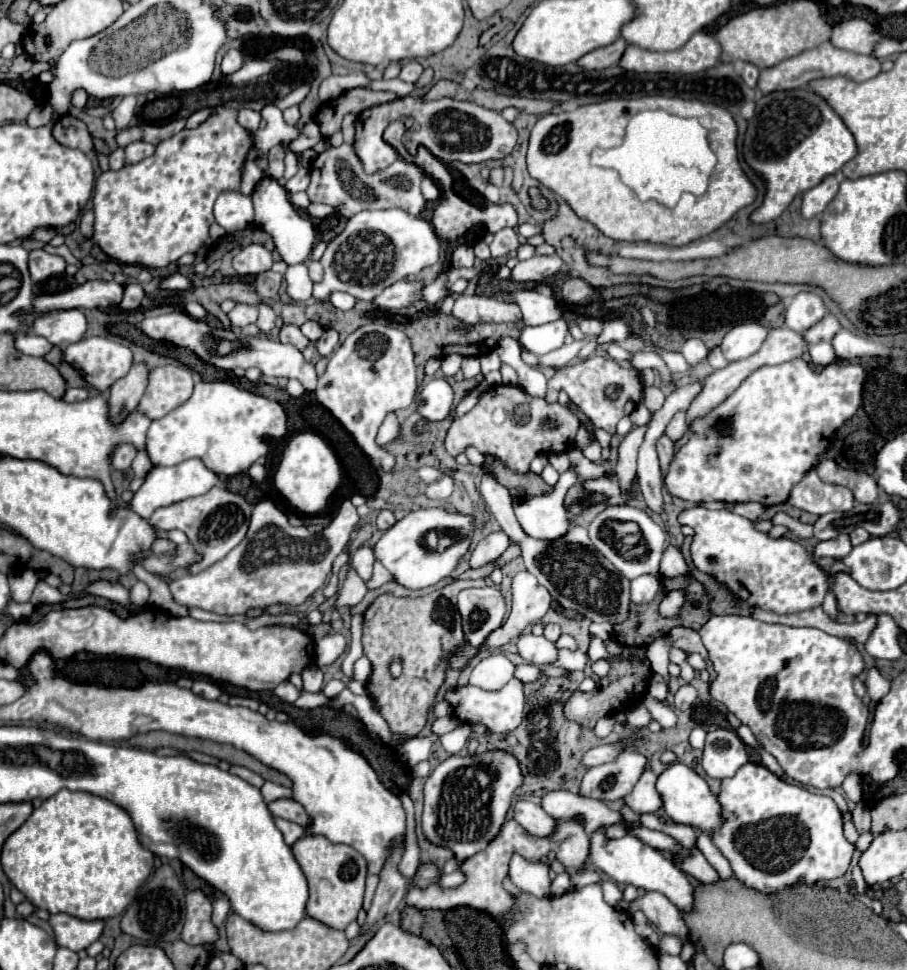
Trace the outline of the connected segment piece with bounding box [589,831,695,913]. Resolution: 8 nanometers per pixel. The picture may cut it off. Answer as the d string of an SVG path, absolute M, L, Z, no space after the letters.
M605 831L593 833L589 863L593 867L599 867L603 873L607 873L617 883L635 885L637 889L643 889L643 891L663 893L683 913L691 913L695 907L695 885L689 881L689 877L671 859L667 859L661 851L641 843L633 835L625 835L621 839L607 841Z

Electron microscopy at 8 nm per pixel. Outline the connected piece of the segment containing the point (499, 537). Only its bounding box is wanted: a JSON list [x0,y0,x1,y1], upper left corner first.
[471,531,509,567]

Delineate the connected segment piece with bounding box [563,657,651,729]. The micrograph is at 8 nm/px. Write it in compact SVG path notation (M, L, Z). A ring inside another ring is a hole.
M617 657L613 659L613 667L609 671L609 675L605 675L597 687L589 693L581 693L581 691L575 691L573 697L567 701L567 705L563 707L563 715L583 727L595 727L597 719L601 717L607 717L607 715L615 715L617 711L625 711L627 707L631 705L637 705L643 695L645 695L645 683L649 687L649 679L651 679L651 667L649 667L649 661L645 663L637 663L637 661L619 661Z

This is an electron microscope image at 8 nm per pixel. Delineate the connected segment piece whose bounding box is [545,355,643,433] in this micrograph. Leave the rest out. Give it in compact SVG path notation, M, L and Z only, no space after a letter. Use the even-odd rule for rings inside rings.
M601 355L589 357L589 359L585 359L577 365L571 365L571 367L565 367L565 369L557 371L549 379L549 391L547 391L545 401L555 403L561 389L571 397L571 401L575 405L579 405L587 413L587 417L597 427L605 429L607 433L615 433L617 421L621 417L629 415L637 407L637 403L641 399L641 393L643 393L639 373L633 365L617 363L617 361L613 361L609 357L601 357Z

